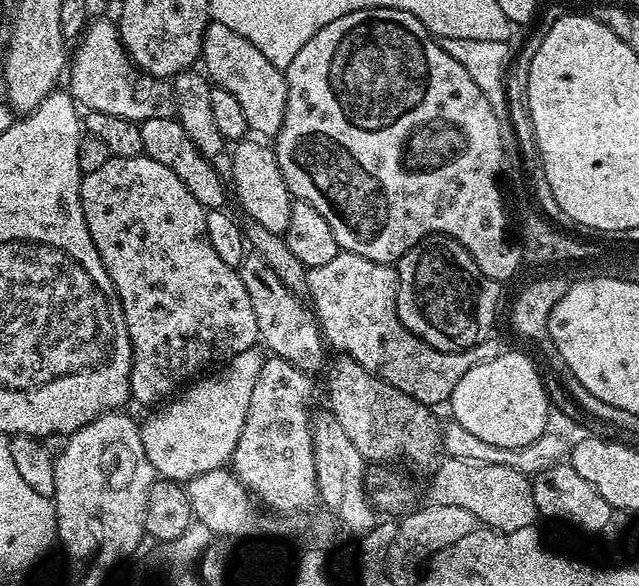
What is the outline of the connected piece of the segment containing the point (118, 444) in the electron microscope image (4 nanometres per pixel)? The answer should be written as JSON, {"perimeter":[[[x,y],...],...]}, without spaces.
{"perimeter":[[[119,410],[107,412],[93,419],[87,426],[81,427],[79,431],[70,433],[67,449],[54,459],[55,490],[52,498],[57,505],[59,516],[59,538],[69,542],[73,554],[77,554],[83,562],[97,558],[97,562],[101,564],[107,560],[107,556],[117,560],[123,550],[131,550],[137,538],[145,538],[146,535],[147,500],[157,473],[143,447],[140,423],[125,414],[127,413]]]}

